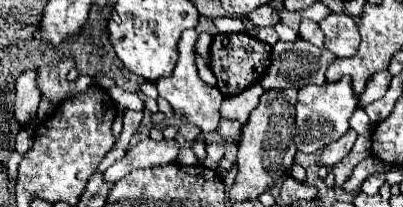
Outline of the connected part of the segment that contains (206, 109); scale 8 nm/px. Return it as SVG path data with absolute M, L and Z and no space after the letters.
M186 30L178 42L178 52L180 58L176 62L174 74L170 78L160 78L156 81L158 94L170 102L170 106L174 108L176 116L186 116L192 124L196 124L202 132L214 132L220 120L220 102L224 100L224 96L220 94L218 88L206 86L200 76L198 76L198 68L196 68L196 42L198 42L198 34L194 30Z

